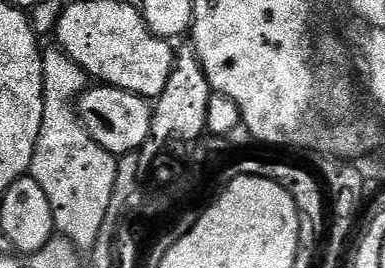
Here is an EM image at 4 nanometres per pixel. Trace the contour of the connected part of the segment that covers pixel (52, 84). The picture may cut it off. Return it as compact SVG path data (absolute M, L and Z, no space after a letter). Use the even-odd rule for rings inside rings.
M60 50L46 51L43 56L43 90L45 105L43 106L43 126L39 130L39 138L35 142L33 157L29 163L28 175L33 177L39 186L43 186L43 194L47 194L47 202L53 207L53 227L65 239L70 240L78 250L92 250L96 239L106 227L104 216L111 212L109 203L112 191L115 190L118 157L111 155L99 142L87 134L81 125L81 117L74 107L81 93L86 91L87 77L69 56Z

